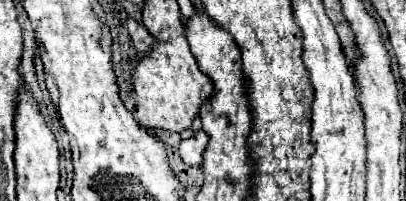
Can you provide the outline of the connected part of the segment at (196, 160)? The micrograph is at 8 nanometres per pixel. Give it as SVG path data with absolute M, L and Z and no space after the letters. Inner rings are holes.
M202 130L194 132L192 138L186 138L180 142L180 158L190 166L200 166L206 144L208 144L208 134Z

